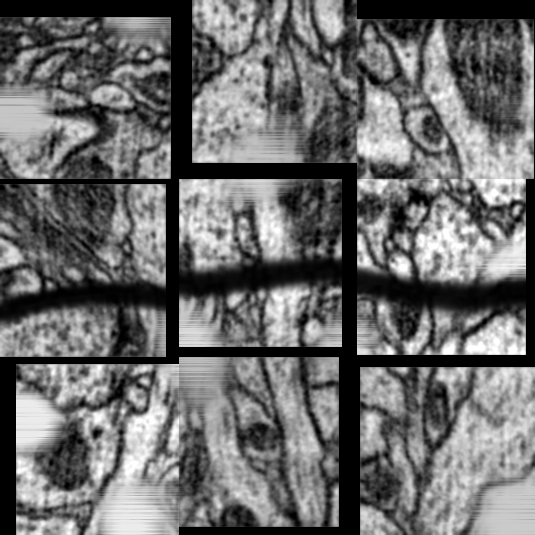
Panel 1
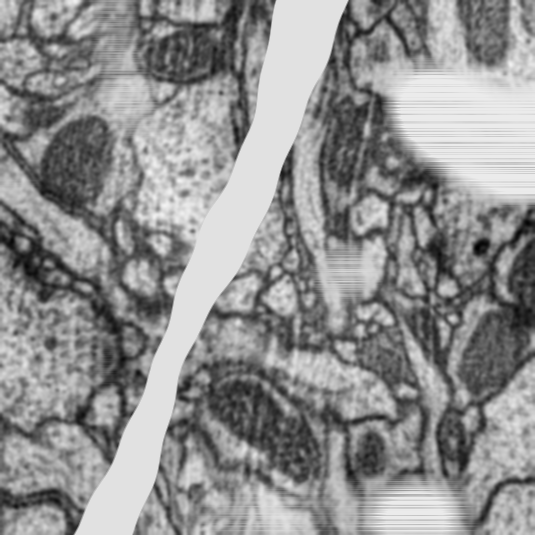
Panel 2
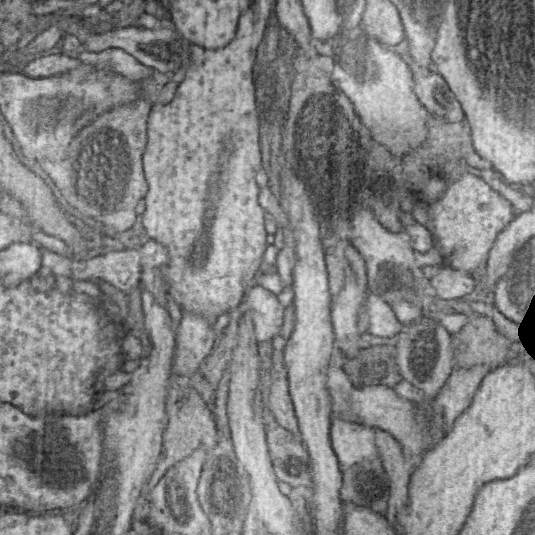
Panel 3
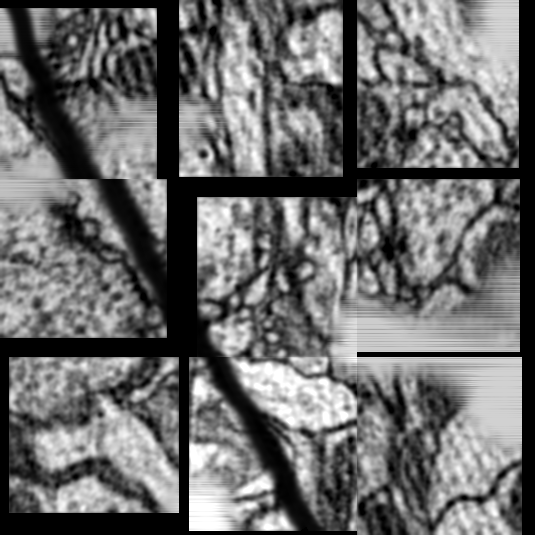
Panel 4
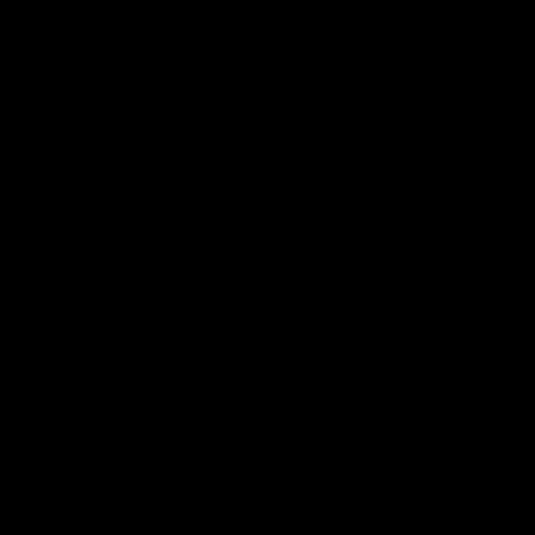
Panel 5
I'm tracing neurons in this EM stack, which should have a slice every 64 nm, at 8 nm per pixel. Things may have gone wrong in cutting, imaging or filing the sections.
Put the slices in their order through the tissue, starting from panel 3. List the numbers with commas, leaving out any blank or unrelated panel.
3, 1, 2, 4

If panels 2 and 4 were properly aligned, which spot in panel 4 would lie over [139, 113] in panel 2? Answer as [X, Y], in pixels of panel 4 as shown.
[97, 129]

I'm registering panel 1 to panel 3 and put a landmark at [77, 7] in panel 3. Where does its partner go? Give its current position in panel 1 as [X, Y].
[75, 39]

